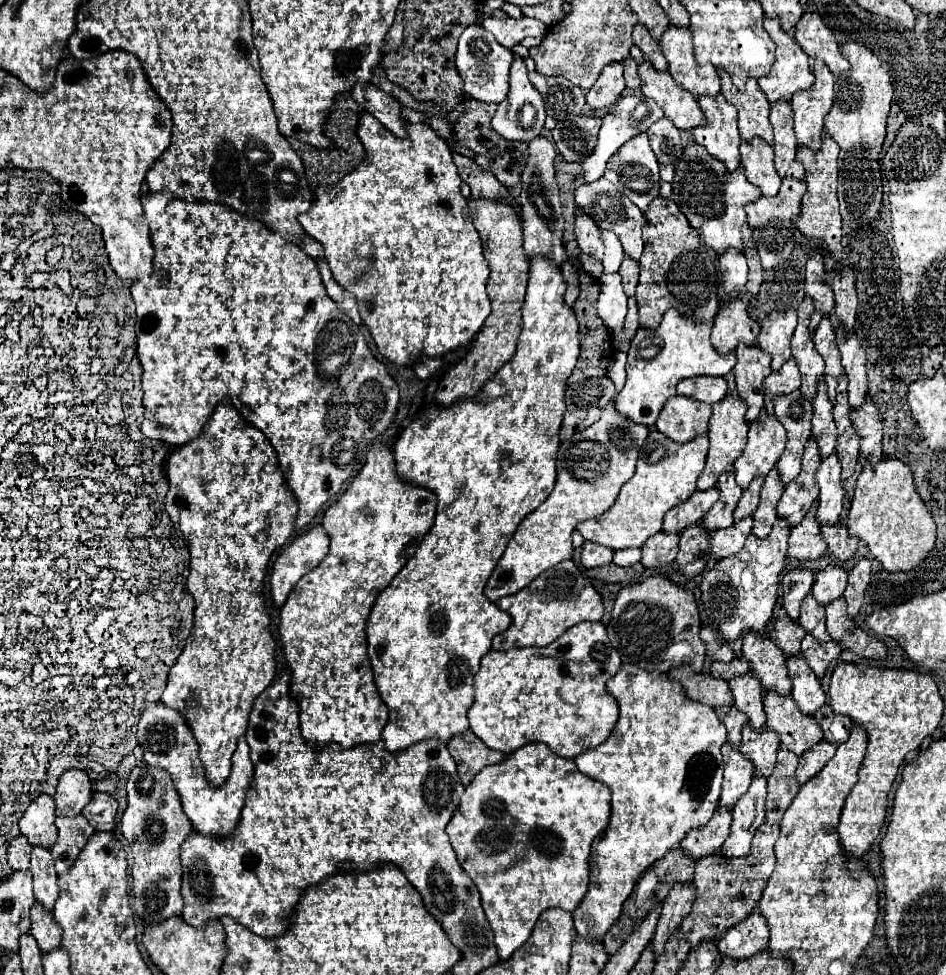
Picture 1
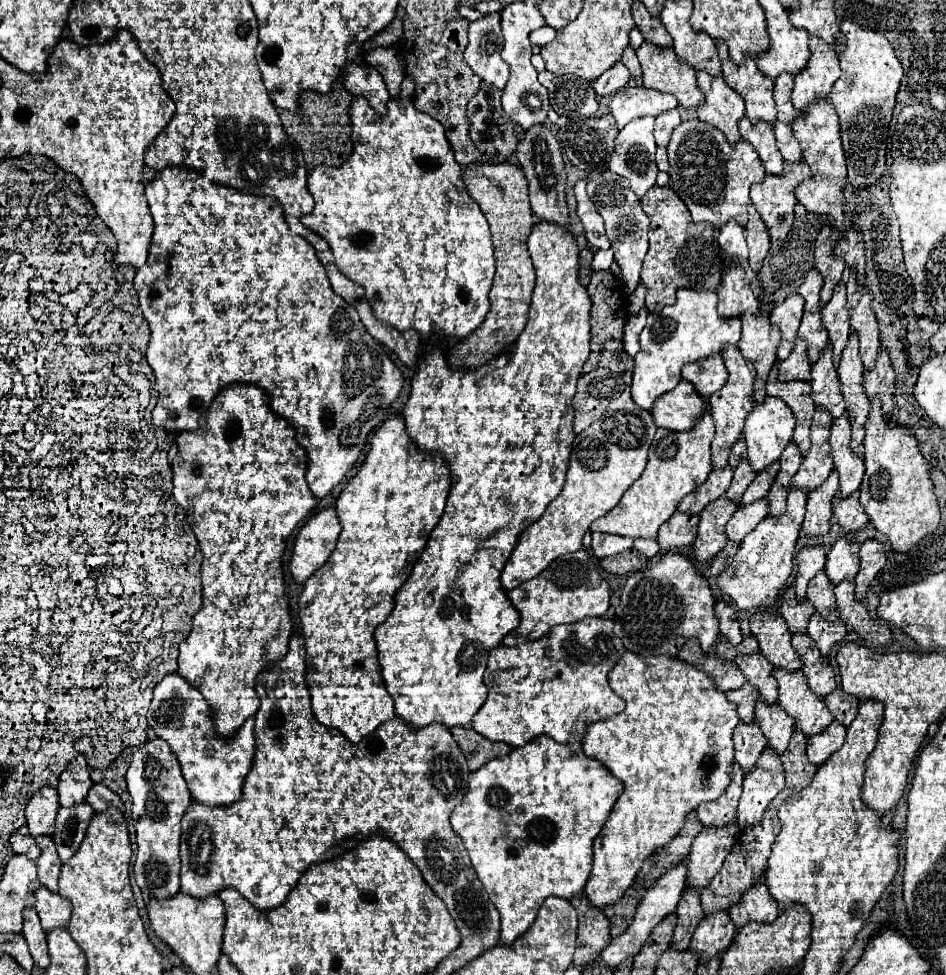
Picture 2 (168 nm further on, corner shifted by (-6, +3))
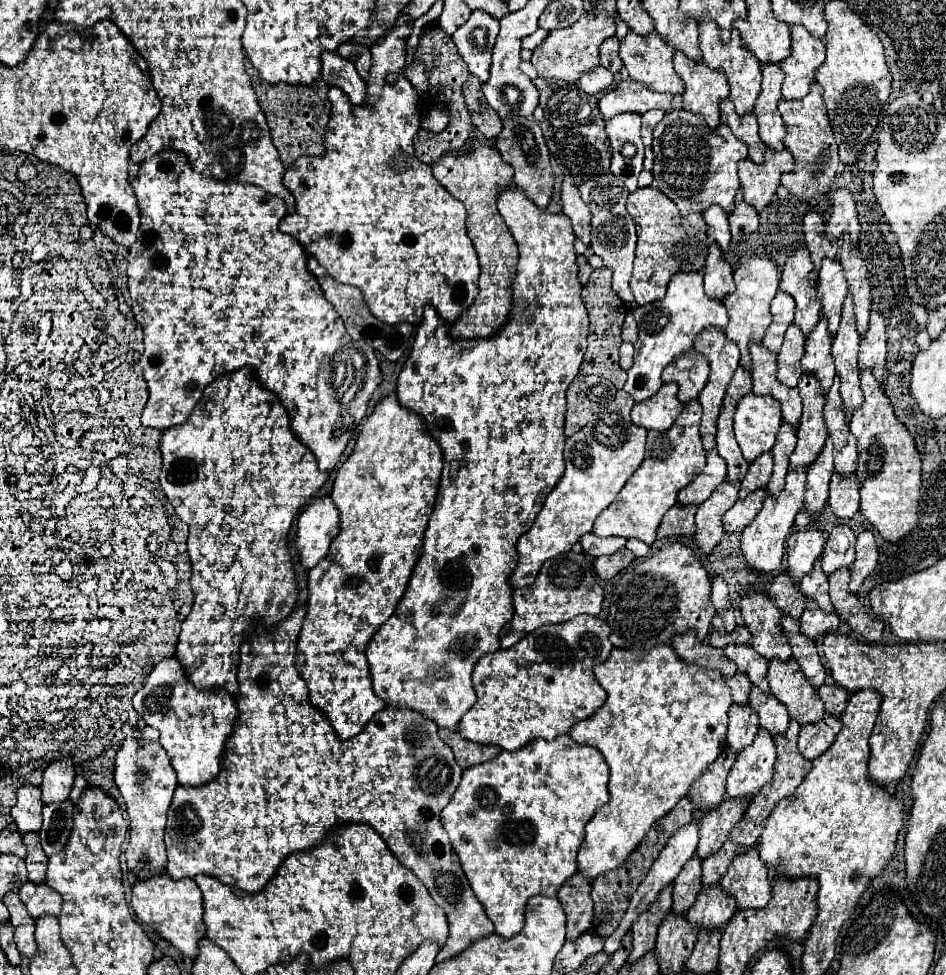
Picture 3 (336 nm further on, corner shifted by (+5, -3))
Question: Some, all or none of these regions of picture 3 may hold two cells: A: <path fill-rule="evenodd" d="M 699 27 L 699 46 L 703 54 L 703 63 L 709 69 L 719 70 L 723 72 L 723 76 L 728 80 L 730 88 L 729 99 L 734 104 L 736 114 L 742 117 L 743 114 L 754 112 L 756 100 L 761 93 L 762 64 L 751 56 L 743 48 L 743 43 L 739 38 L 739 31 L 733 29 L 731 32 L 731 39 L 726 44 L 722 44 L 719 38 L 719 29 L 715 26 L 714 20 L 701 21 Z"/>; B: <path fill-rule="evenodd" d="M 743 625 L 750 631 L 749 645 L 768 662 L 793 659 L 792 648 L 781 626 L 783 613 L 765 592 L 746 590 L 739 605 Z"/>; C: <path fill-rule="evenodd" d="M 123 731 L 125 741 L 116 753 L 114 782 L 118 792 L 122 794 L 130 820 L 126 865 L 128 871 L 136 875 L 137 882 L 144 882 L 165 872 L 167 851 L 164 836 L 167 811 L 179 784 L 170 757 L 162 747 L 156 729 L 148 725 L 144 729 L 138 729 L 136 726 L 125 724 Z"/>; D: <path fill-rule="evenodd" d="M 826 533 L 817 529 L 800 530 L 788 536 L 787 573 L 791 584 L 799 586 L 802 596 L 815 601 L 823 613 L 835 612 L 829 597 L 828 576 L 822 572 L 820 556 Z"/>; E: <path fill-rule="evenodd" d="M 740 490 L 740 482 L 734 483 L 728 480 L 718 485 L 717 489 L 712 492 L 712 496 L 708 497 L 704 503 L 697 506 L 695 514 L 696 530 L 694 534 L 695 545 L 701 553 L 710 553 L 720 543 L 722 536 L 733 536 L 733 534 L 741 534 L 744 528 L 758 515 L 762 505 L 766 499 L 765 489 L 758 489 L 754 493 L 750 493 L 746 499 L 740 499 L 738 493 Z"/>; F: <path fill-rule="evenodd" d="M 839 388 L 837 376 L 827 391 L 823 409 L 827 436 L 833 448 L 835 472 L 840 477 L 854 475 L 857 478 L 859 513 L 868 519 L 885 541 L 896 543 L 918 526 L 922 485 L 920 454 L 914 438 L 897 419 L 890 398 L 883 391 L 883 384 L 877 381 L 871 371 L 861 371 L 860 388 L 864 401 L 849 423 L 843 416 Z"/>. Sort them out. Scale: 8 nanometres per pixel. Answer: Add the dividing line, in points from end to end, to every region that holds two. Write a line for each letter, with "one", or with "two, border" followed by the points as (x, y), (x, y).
A: one
B: one
C: one
D: two, border (819, 559), (813, 563), (809, 571), (799, 581), (799, 585)
E: two, border (738, 497), (722, 516), (722, 528), (725, 533)
F: two, border (848, 423), (848, 429), (855, 439), (857, 450), (857, 466), (854, 474)

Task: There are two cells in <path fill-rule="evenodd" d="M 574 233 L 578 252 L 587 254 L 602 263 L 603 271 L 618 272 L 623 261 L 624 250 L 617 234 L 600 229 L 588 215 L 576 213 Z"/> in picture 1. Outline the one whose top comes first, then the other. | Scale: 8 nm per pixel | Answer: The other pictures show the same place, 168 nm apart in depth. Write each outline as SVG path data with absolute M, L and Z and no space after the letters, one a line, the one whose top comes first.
M576 213L574 233L578 244L578 252L587 254L602 263L604 257L604 244L600 236L600 228L588 215Z
M600 229L600 236L604 244L603 271L608 273L618 272L624 256L621 241L615 232L609 230Z

